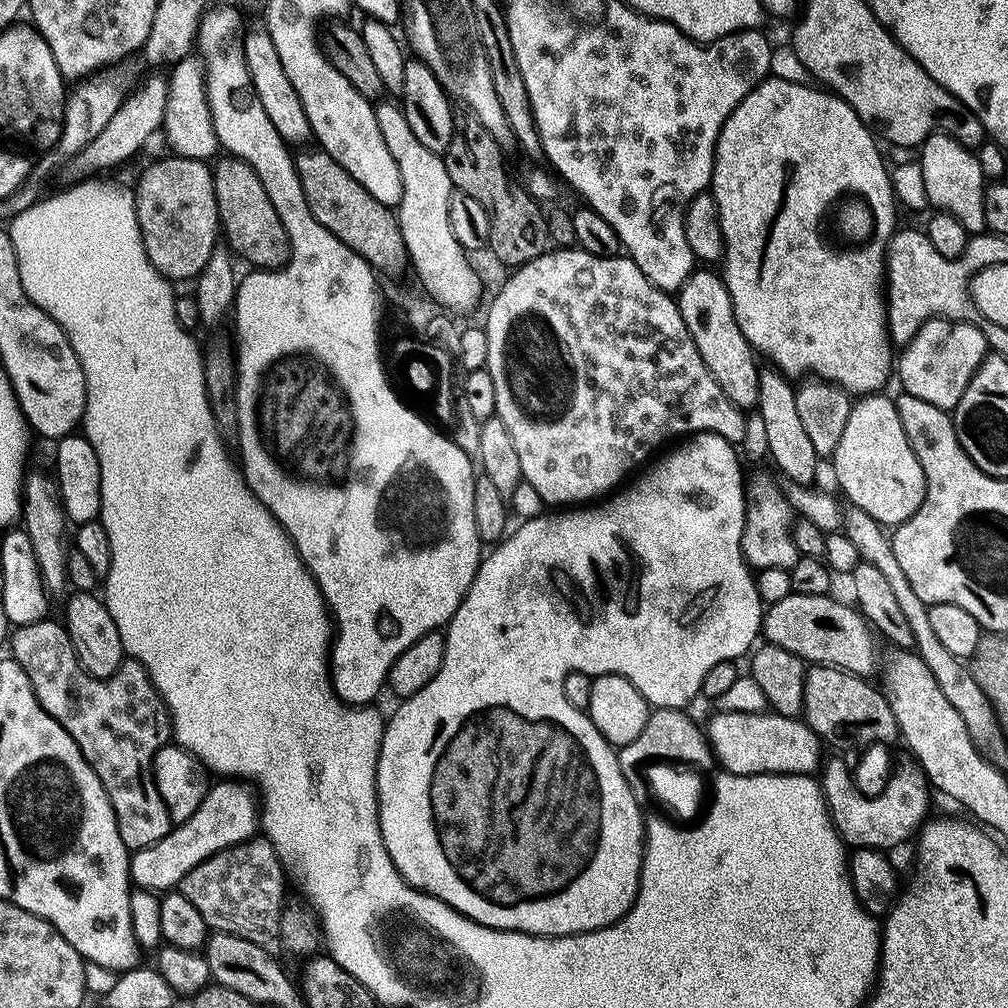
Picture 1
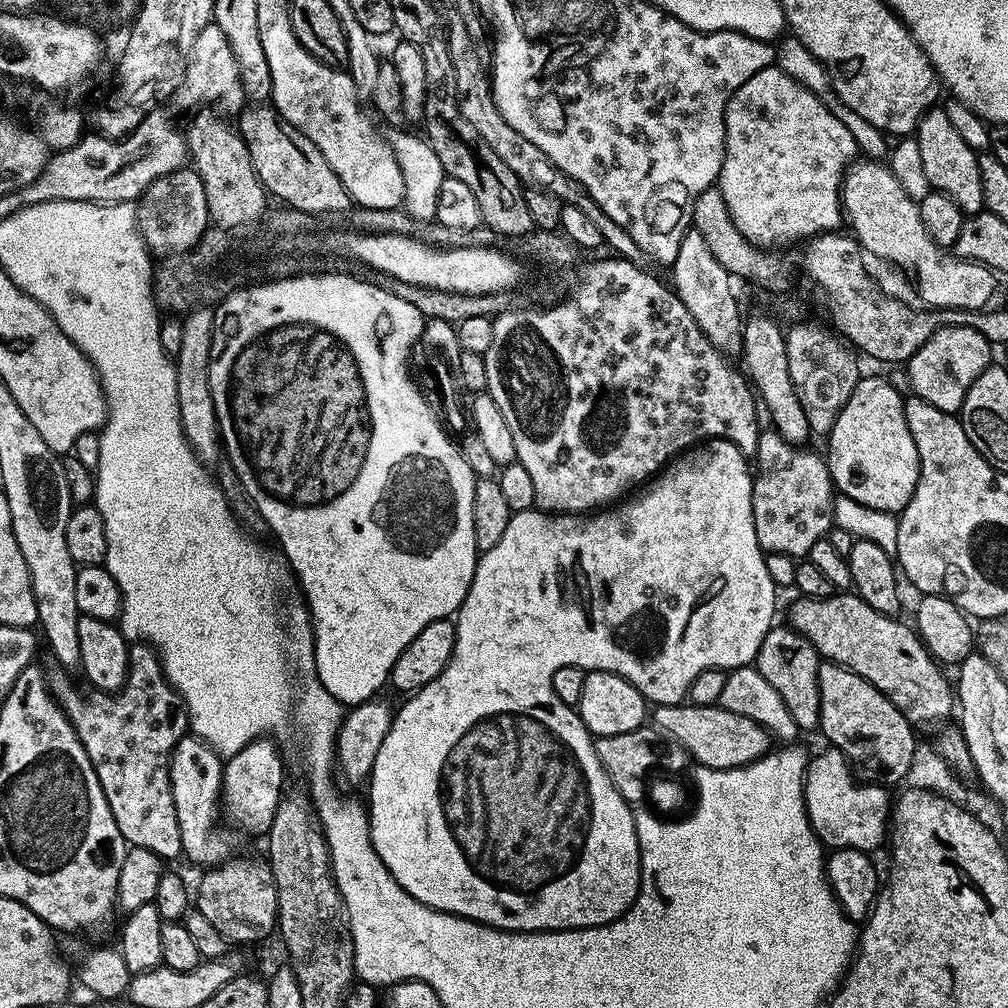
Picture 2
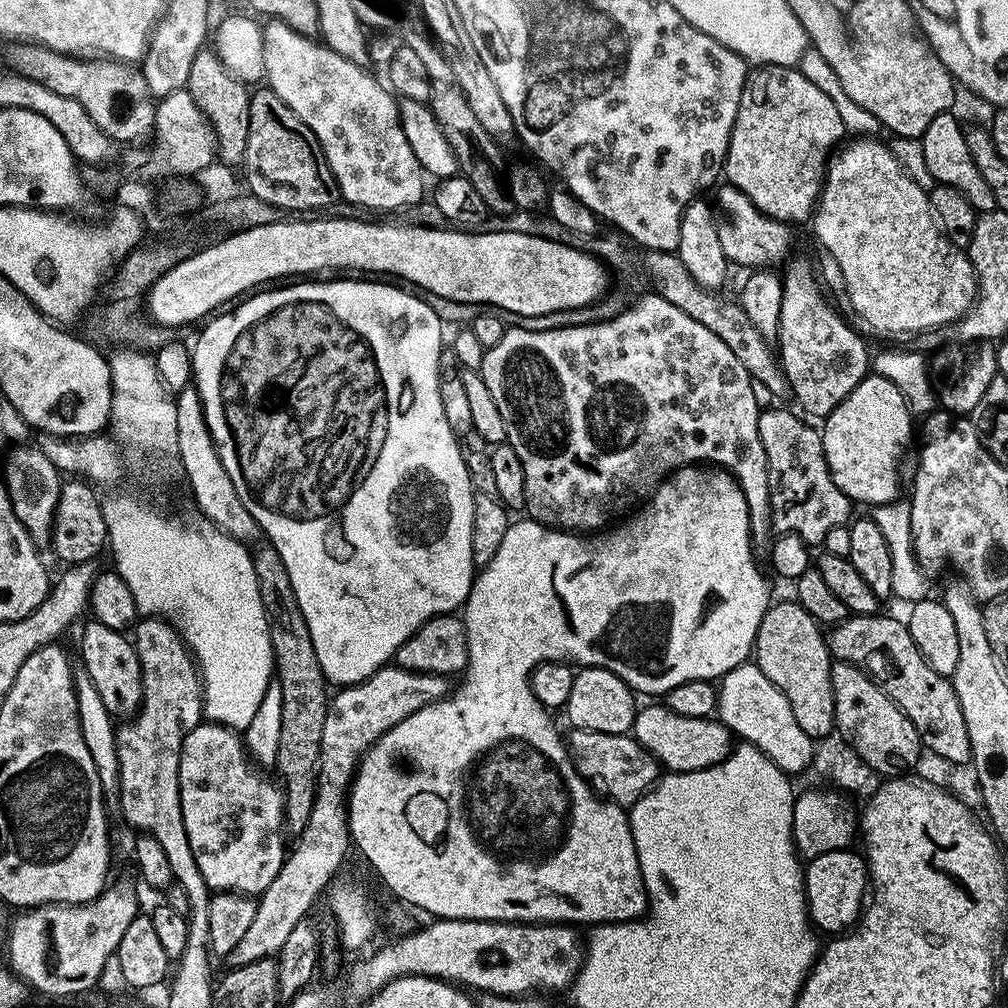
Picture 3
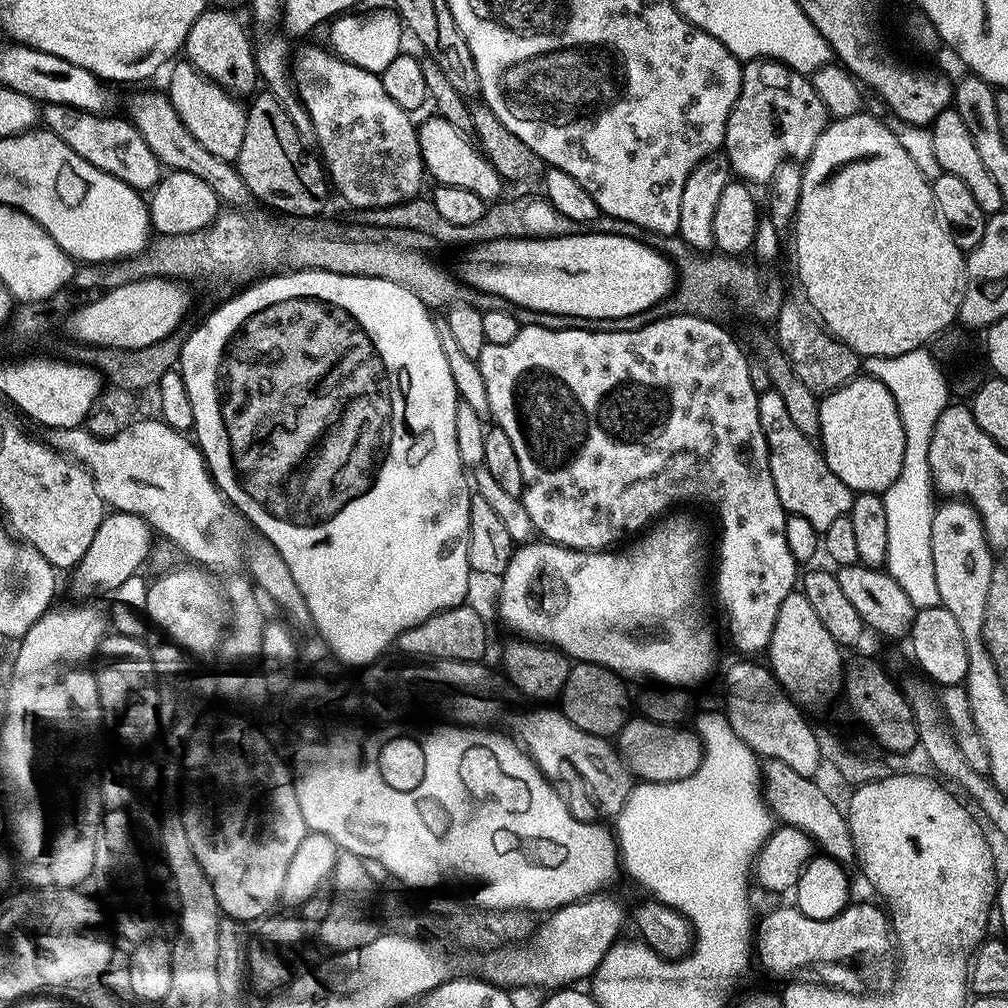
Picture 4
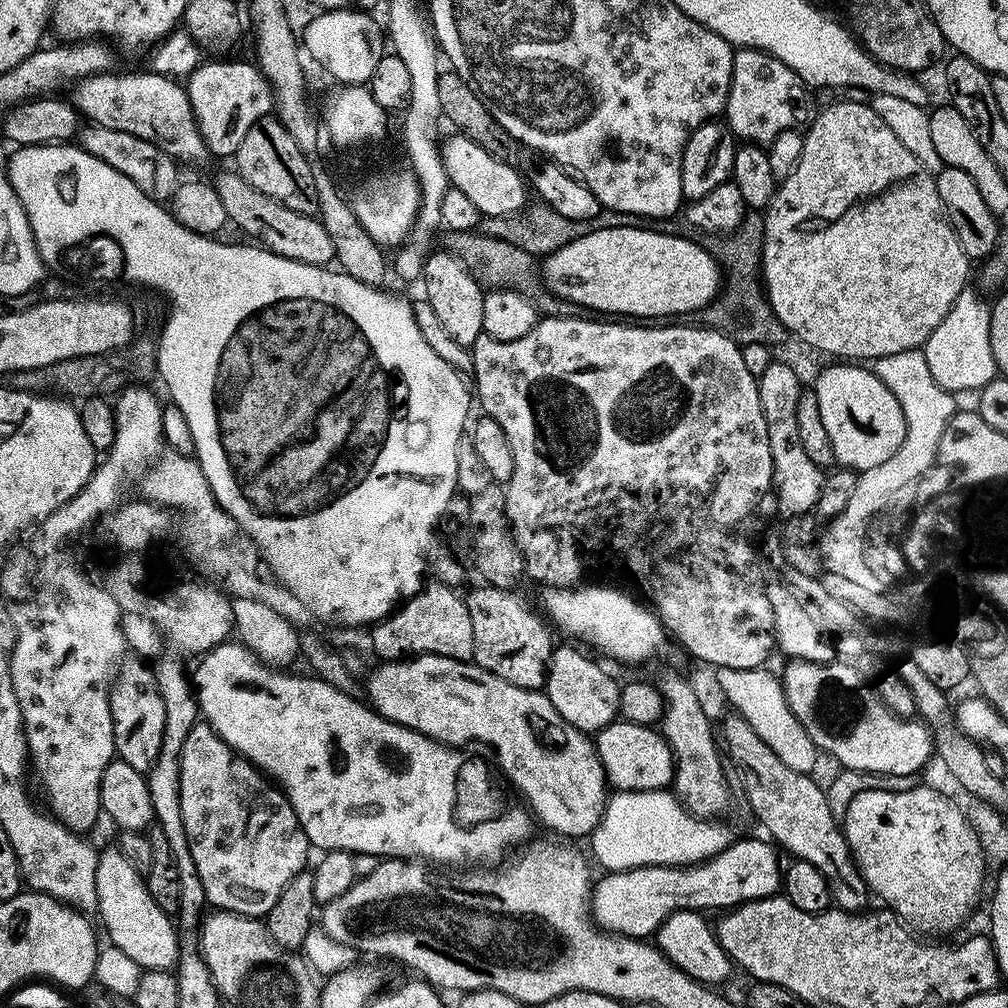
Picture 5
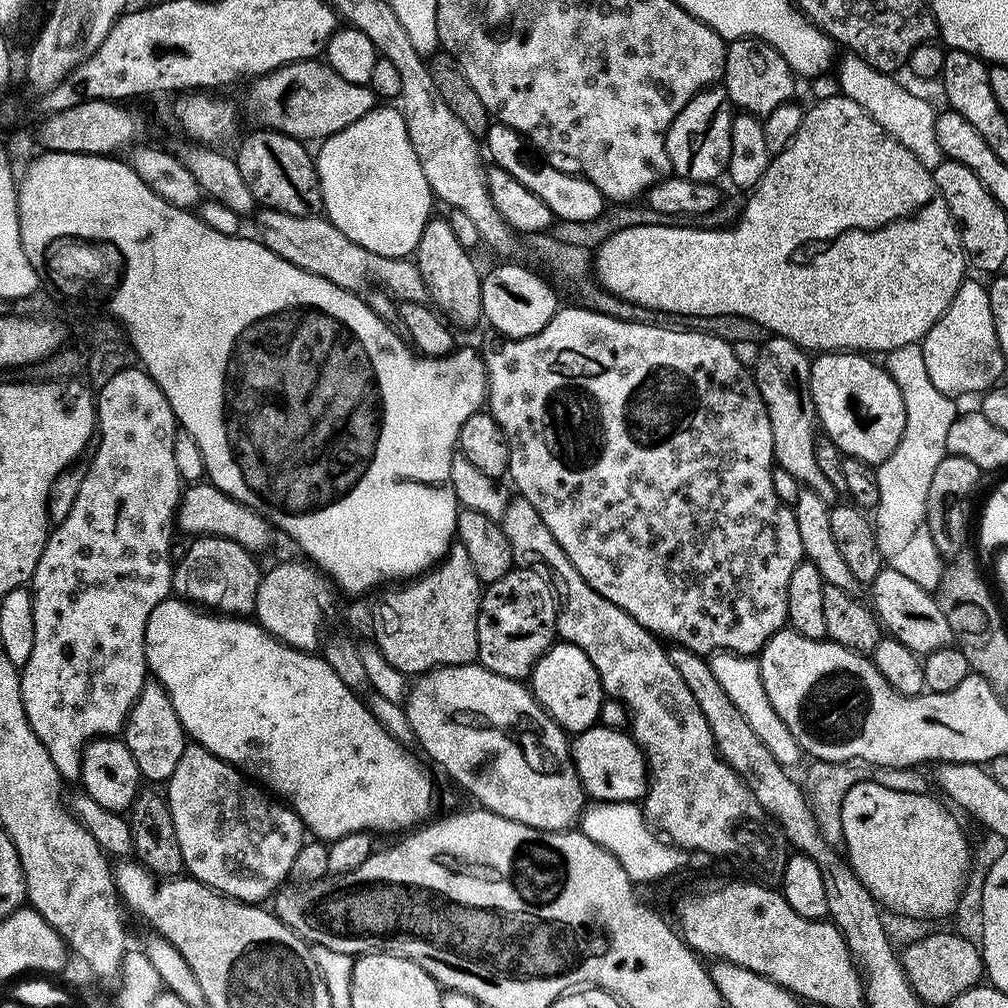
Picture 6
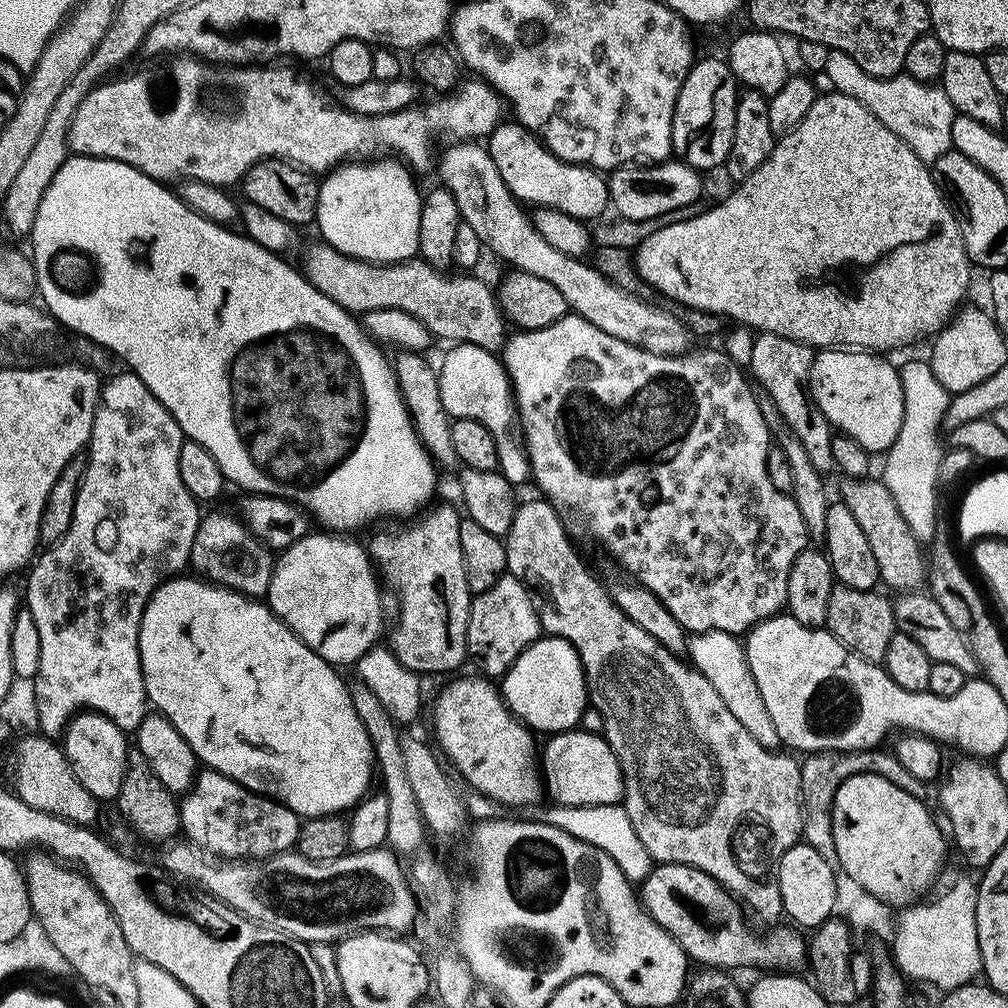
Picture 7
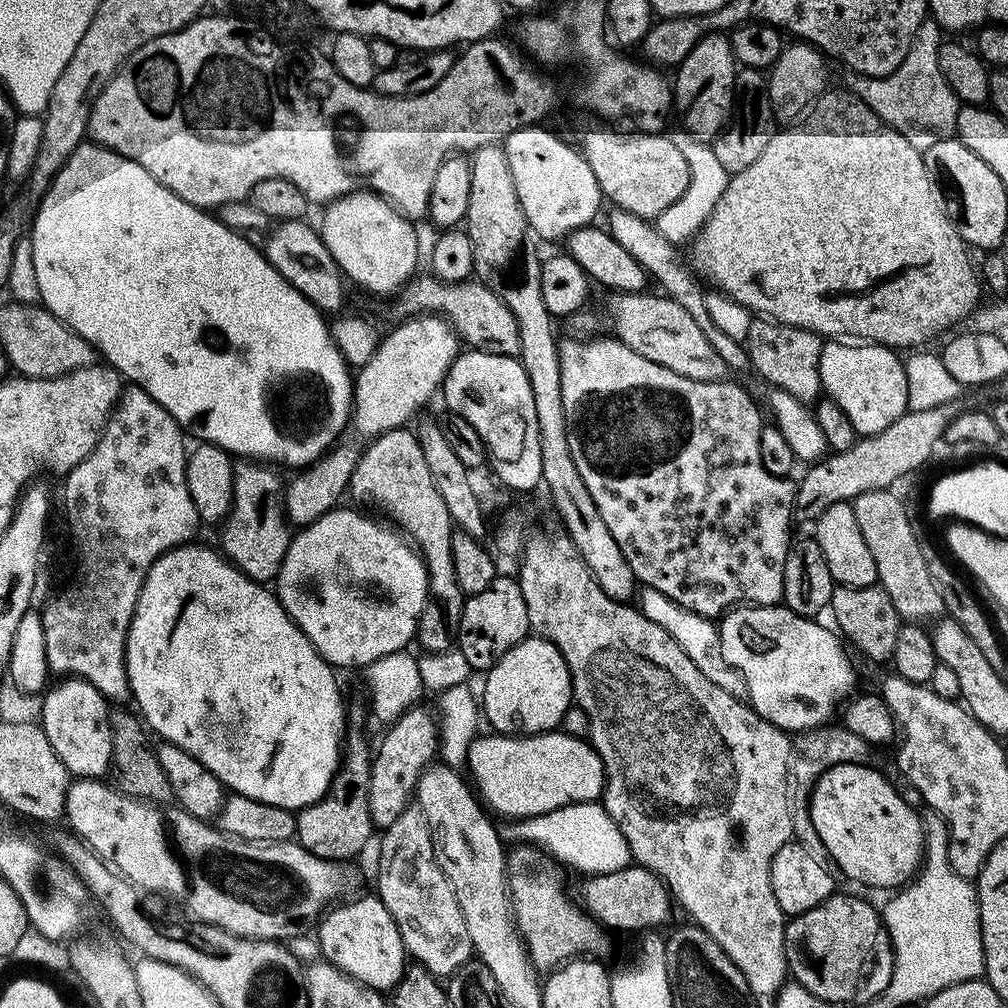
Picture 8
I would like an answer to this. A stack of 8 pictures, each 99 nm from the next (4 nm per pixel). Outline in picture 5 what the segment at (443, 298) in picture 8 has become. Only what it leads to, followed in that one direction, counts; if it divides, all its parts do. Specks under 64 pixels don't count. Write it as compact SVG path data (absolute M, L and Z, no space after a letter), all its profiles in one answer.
M229 170L220 172L214 179L214 185L225 204L226 214L232 224L236 223L245 232L249 241L263 246L269 252L278 254L287 260L297 260L303 264L319 264L328 266L333 263L335 248L327 234L323 222L316 216L298 214L298 210L290 210L290 206L282 206L270 194L262 194L246 178L242 178L239 172Z

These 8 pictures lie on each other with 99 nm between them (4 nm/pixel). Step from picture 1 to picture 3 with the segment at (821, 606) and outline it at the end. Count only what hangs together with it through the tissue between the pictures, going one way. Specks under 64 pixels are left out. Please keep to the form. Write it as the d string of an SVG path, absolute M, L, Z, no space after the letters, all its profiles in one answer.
M848 606L843 615L837 620L824 622L822 631L827 639L828 647L833 653L836 652L841 661L855 664L871 676L873 682L879 686L887 696L910 718L910 722L916 727L916 733L920 736L921 745L946 760L956 764L969 764L972 760L972 747L970 746L969 734L966 732L966 724L962 719L961 702L957 696L953 677L947 672L938 670L930 658L918 646L918 642L912 633L912 625L907 619L904 620L892 610L870 610L866 606Z

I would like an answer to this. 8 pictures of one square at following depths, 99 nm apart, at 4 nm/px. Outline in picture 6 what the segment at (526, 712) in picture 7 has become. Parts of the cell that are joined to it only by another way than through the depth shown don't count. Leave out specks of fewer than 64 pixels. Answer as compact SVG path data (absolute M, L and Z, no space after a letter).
M563 642L553 643L552 647L548 649L548 653L534 665L530 677L530 691L540 705L569 734L579 734L593 727L599 721L600 711L606 699L604 687L598 678L598 670L594 670L594 662L590 662L590 658L586 658L586 654L578 646Z

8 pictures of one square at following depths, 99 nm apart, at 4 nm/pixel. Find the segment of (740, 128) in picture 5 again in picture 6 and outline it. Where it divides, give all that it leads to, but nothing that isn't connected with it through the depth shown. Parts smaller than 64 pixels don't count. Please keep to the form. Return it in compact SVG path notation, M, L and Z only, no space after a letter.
M744 37L727 45L722 84L727 90L728 99L737 109L753 115L768 115L778 105L787 104L795 97L794 82L795 72L778 50L764 40Z

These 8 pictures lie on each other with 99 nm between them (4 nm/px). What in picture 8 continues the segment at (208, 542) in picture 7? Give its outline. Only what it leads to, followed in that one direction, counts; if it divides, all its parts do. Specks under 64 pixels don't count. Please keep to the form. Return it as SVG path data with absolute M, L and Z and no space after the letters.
M247 458L233 463L232 510L219 529L218 548L224 559L262 585L275 581L294 535L282 499L286 484L280 481L276 472L279 471L267 463L253 462Z

